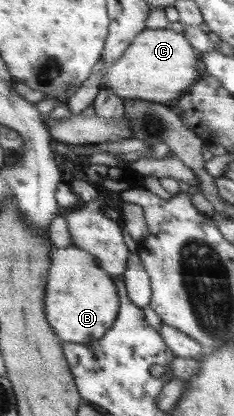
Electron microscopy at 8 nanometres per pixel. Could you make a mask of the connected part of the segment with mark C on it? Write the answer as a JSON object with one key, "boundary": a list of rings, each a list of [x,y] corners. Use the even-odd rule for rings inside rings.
{"boundary":[[[170,26],[162,29],[146,28],[133,39],[124,54],[108,66],[101,79],[101,87],[123,100],[146,99],[162,104],[162,101],[181,97],[182,91],[194,84],[196,71],[198,59],[182,33],[175,32]]]}

